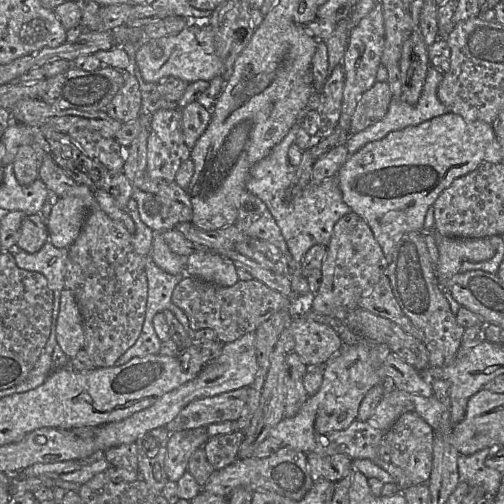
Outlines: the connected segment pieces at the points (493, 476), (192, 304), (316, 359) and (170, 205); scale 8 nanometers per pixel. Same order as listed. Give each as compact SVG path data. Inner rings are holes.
M484 448L471 455L459 455L457 458L459 481L467 483L469 487L481 486L485 489L485 494L496 494L503 473L485 465L485 460L493 454L493 450Z
M188 275L175 287L172 302L186 314L192 330L212 329L223 344L255 332L273 314L294 305L290 298L254 279L239 280L233 286L222 287Z
M293 318L288 329L295 340L293 352L306 366L325 365L343 346L330 326L310 319Z
M146 174L142 185L133 186L132 199L137 203L142 222L153 231L162 232L174 229L181 222L191 222L193 217L192 204L188 193L174 181L154 180Z

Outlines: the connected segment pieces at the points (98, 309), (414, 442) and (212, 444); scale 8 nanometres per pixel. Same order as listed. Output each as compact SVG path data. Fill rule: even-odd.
M51 155L42 158L38 173L50 193L57 197L78 197L87 208L83 227L69 246L64 286L74 295L83 319L84 349L96 368L112 367L135 344L145 320L148 294L145 256L135 252L132 234L100 208L93 191L67 176Z
M405 411L383 433L390 448L390 463L401 468L410 485L428 481L433 458L434 430L413 411Z
M241 432L221 434L209 438L202 447L213 468L221 470L236 461L243 439Z

